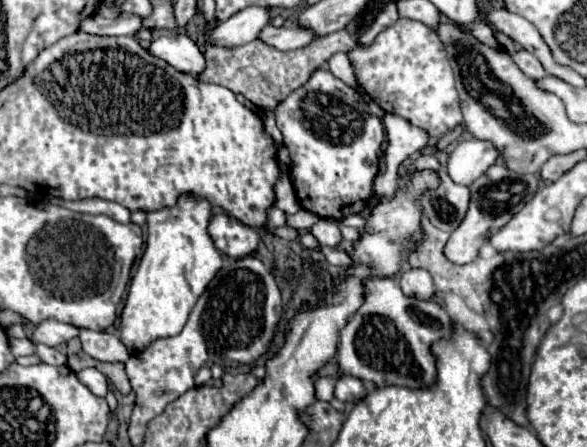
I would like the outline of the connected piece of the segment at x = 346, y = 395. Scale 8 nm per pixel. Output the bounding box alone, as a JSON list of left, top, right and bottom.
[334,376,368,402]

